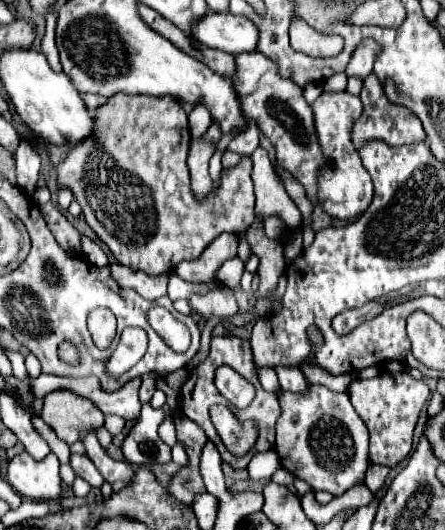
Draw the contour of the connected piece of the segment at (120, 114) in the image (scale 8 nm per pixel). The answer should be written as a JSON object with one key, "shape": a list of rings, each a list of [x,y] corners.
{"shape":[[[113,94],[113,98],[107,98],[107,102],[97,108],[95,118],[93,118],[93,126],[97,126],[97,134],[93,134],[93,138],[89,138],[89,142],[81,142],[81,146],[73,146],[73,150],[69,150],[65,160],[57,166],[57,182],[59,182],[59,186],[69,188],[73,192],[75,200],[83,208],[83,216],[87,220],[87,224],[109,246],[109,250],[113,252],[115,260],[121,266],[127,266],[131,270],[143,270],[149,276],[171,272],[175,268],[175,264],[181,262],[181,260],[195,260],[219,234],[223,234],[223,232],[241,234],[253,222],[253,216],[255,216],[255,210],[253,210],[255,208],[255,194],[253,194],[253,182],[251,182],[251,162],[241,162],[235,168],[221,170],[219,188],[211,190],[203,200],[197,200],[195,194],[191,194],[191,178],[189,178],[189,168],[187,168],[187,128],[189,126],[187,126],[187,114],[181,108],[181,102],[177,102],[177,98]]]}

